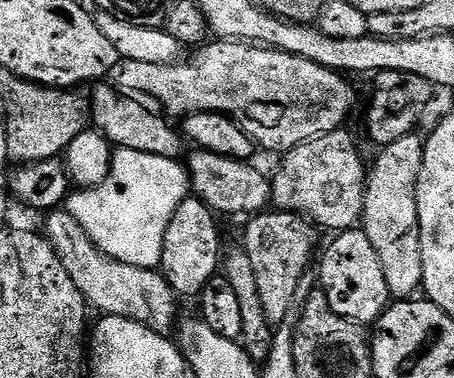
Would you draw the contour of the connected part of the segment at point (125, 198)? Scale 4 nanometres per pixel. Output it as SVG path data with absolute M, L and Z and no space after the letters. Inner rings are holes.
M117 149L107 179L90 189L70 192L67 210L90 240L111 259L144 269L157 269L163 255L167 223L171 223L175 207L185 201L190 189L186 166L180 160Z

